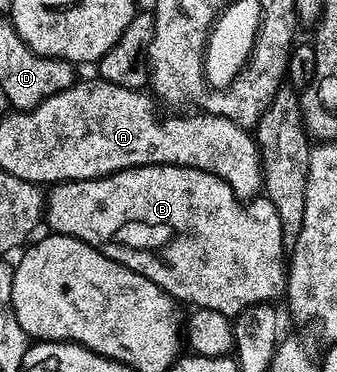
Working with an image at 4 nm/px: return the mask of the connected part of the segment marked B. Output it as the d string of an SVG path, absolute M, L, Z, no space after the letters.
M137 165L134 169L121 169L115 173L110 173L107 177L97 177L94 181L59 181L49 186L50 194L47 192L44 197L44 221L47 221L51 226L49 227L55 233L63 233L65 237L75 237L84 243L88 243L93 249L99 249L102 254L108 259L112 259L116 263L120 263L124 267L128 267L132 271L136 271L140 275L144 275L144 279L152 279L152 283L156 283L156 287L160 287L175 301L185 303L187 301L190 307L197 307L200 309L211 309L212 311L220 311L231 319L238 316L238 312L246 305L257 303L270 303L275 299L273 297L281 298L286 288L286 273L284 272L284 246L282 243L282 232L280 231L280 215L276 215L276 207L272 207L272 203L264 195L259 195L253 199L247 200L243 203L239 197L232 191L232 187L227 181L222 181L215 175L215 173L205 173L199 169L193 169L187 165Z

